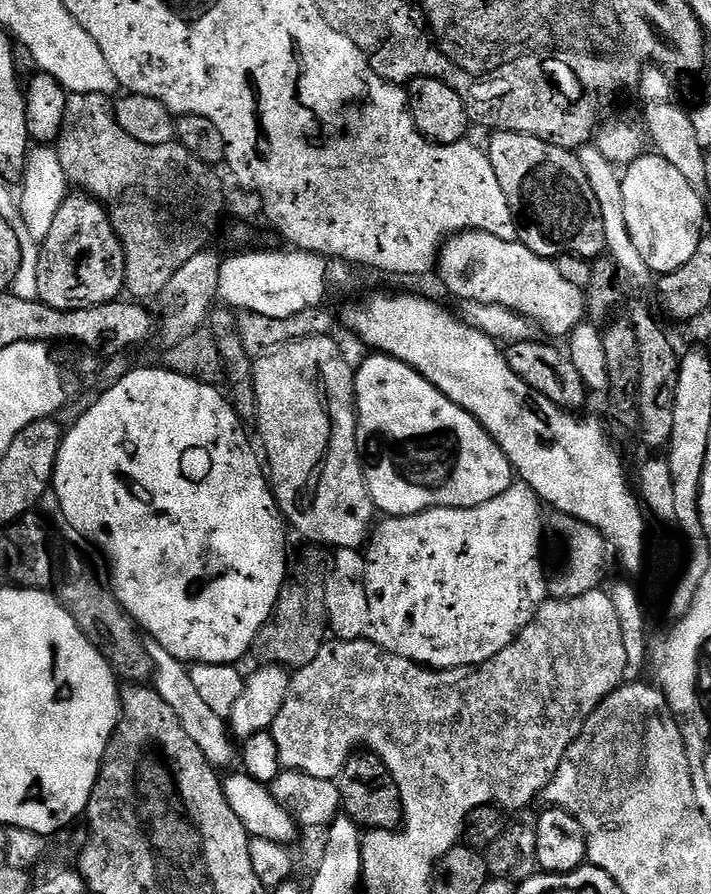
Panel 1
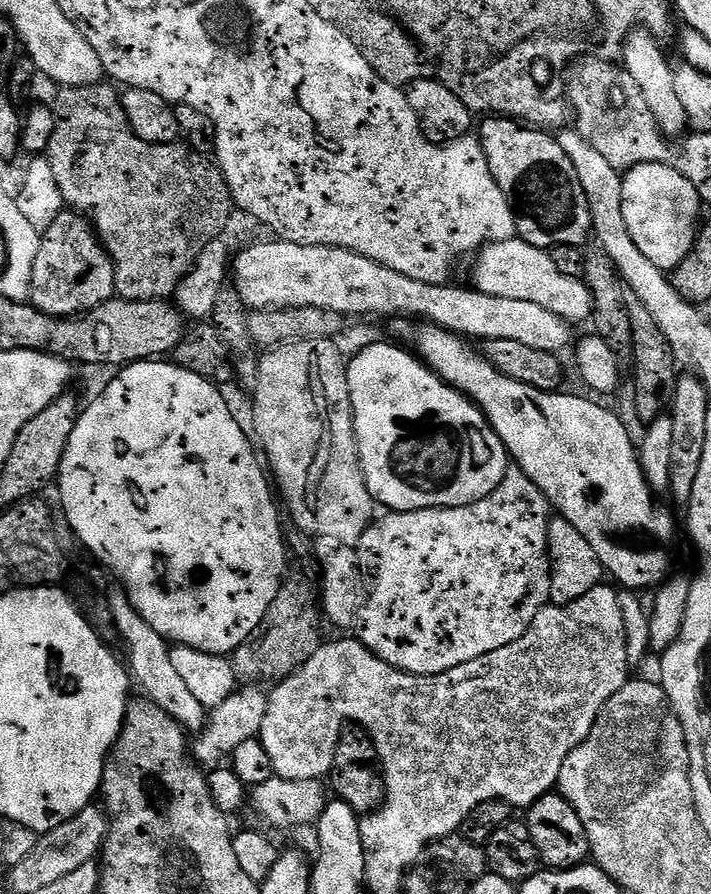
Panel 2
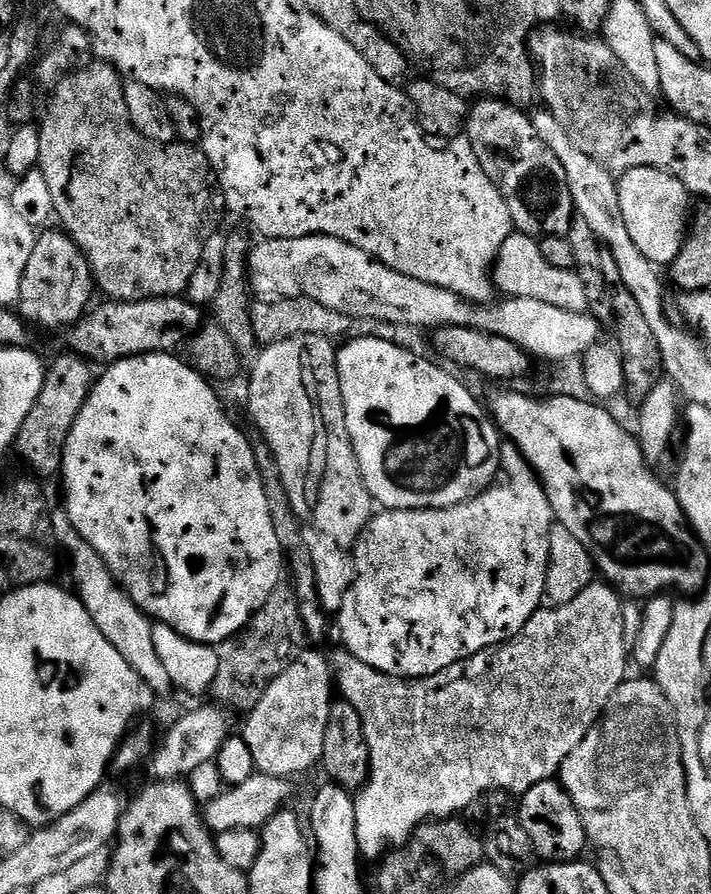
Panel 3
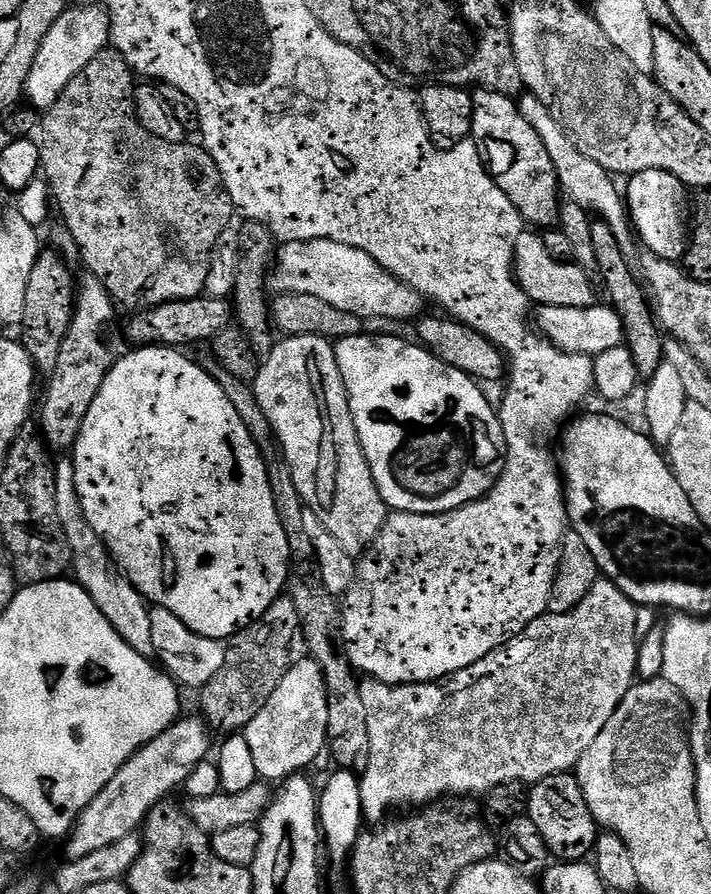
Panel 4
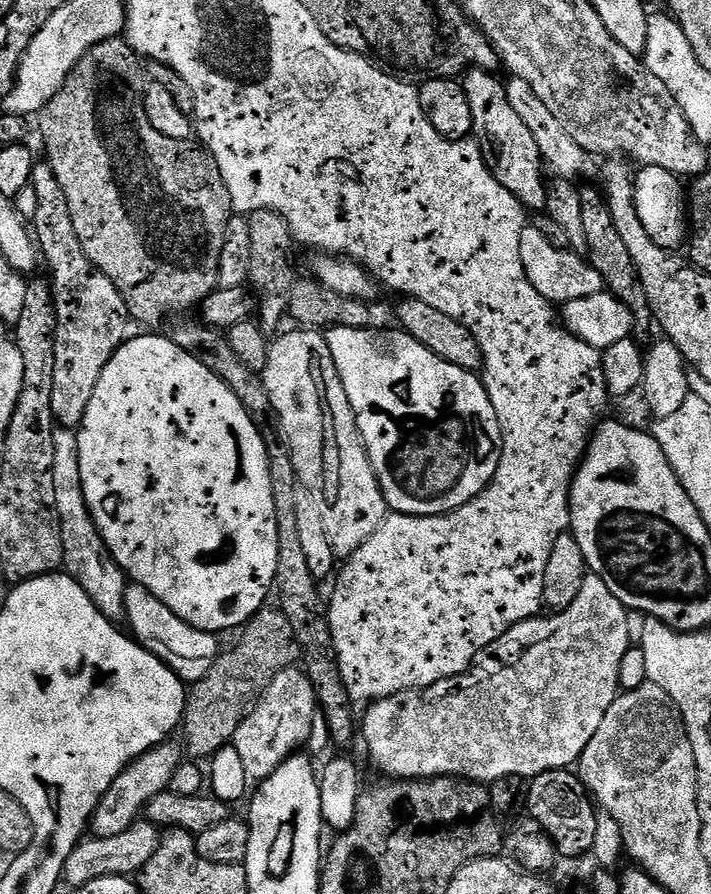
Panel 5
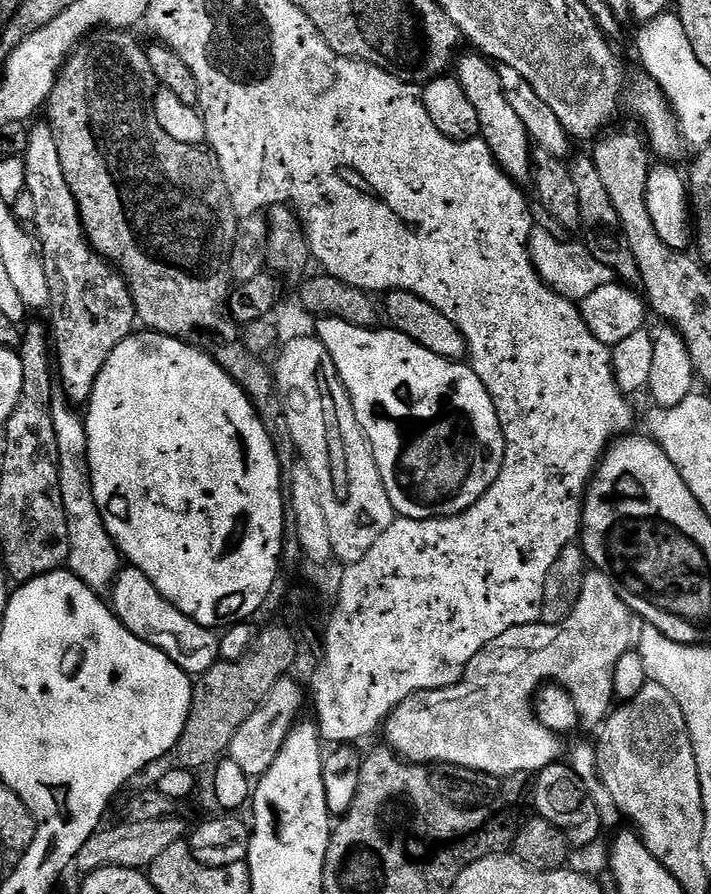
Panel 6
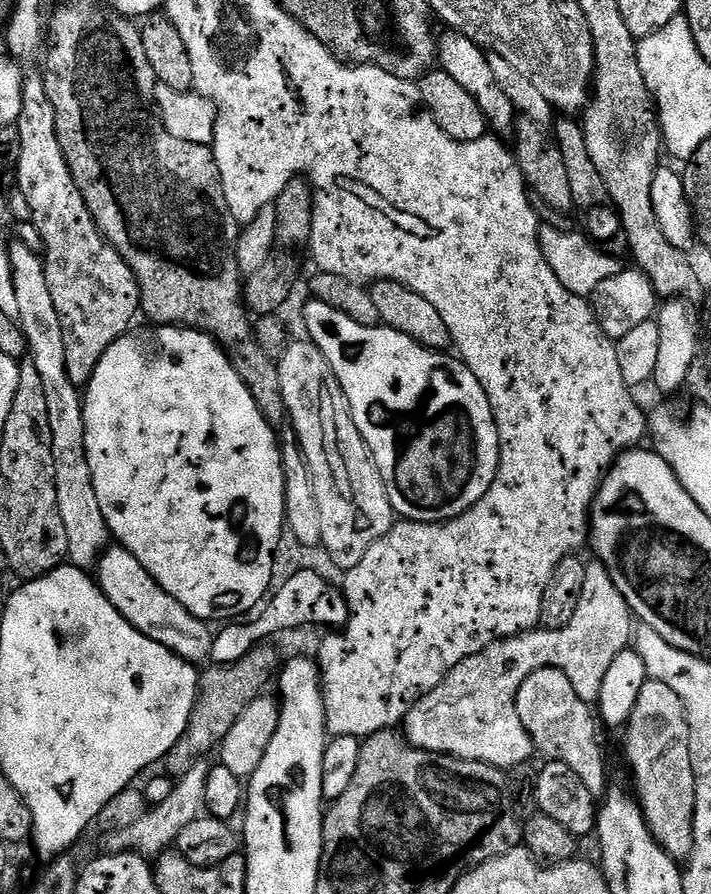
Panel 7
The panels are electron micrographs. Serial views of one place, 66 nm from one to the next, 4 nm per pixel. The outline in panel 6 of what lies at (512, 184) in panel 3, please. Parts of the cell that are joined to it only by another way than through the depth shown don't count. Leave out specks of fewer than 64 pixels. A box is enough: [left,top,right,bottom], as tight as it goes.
[454,50,534,182]

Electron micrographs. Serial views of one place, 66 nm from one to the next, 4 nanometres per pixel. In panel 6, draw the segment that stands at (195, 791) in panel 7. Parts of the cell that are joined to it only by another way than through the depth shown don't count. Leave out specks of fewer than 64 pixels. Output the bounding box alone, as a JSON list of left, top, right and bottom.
[74,815,188,874]

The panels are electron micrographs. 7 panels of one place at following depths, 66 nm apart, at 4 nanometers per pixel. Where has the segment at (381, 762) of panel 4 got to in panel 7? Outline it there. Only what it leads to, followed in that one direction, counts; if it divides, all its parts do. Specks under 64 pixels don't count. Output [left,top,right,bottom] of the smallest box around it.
[402,563,634,770]

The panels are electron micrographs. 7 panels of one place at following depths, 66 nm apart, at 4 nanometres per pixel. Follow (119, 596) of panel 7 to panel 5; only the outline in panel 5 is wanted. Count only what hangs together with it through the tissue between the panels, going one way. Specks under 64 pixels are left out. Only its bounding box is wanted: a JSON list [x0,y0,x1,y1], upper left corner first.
[126,583,222,682]

